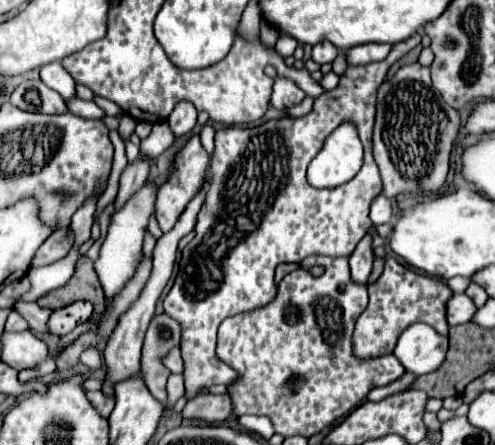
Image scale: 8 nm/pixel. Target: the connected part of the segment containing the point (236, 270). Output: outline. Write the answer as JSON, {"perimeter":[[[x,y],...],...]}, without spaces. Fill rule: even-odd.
{"perimeter":[[[414,33],[410,39],[392,45],[392,51],[384,61],[368,65],[348,65],[348,69],[340,77],[338,87],[332,91],[324,91],[314,101],[314,109],[300,119],[282,117],[268,121],[260,127],[222,127],[216,131],[216,157],[212,159],[212,189],[208,189],[208,201],[204,201],[204,209],[200,211],[194,229],[196,237],[190,245],[182,249],[178,277],[164,299],[164,313],[176,319],[182,327],[180,349],[184,359],[184,385],[188,399],[196,397],[200,387],[210,387],[216,383],[230,385],[236,381],[232,379],[234,371],[224,367],[224,363],[216,357],[216,329],[226,317],[250,309],[260,309],[274,301],[278,291],[274,281],[276,265],[284,261],[300,263],[302,259],[314,253],[348,257],[356,249],[360,239],[366,235],[366,231],[372,227],[372,221],[368,217],[370,203],[378,195],[382,195],[382,179],[378,173],[378,165],[372,157],[376,89],[386,79],[390,65],[396,63],[410,49],[414,49],[420,43],[420,39],[422,35]],[[346,121],[354,123],[358,135],[362,137],[362,169],[346,185],[334,189],[316,189],[306,181],[306,169],[322,149],[326,137]]]}

